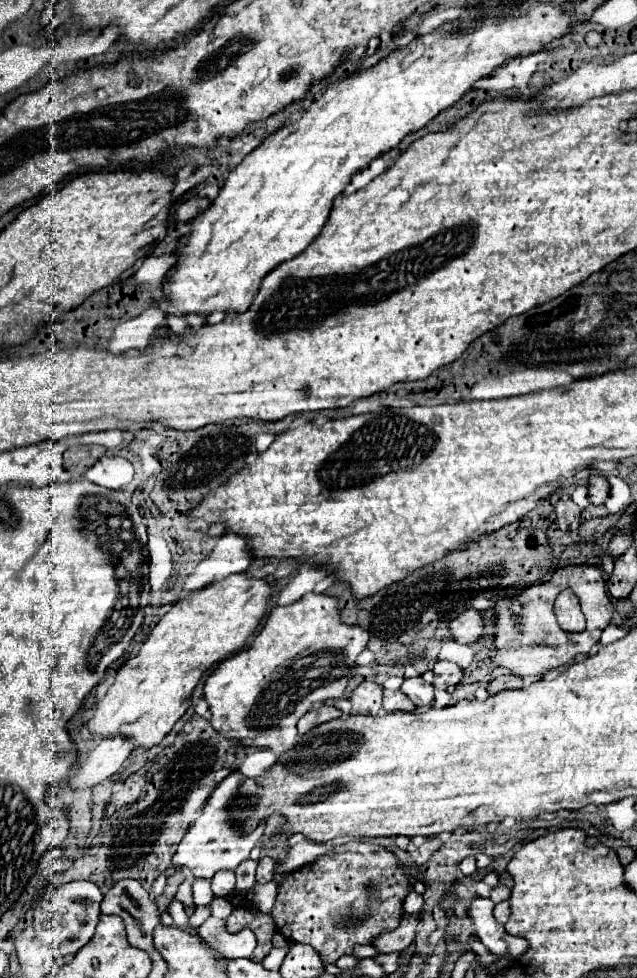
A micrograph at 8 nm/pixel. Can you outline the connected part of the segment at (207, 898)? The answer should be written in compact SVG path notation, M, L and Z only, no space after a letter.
M194 880L194 902L196 902L196 906L206 906L206 904L210 904L212 902L212 898L214 898L214 894L212 894L212 890L210 890L210 880Z

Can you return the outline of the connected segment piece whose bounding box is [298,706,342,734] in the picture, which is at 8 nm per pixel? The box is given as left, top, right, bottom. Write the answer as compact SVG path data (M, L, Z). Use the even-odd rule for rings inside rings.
M318 706L318 708L310 710L310 712L306 712L298 720L298 734L304 734L304 732L308 732L308 730L312 730L312 728L316 728L316 726L328 722L328 720L340 718L340 716L342 716L342 712L338 708L334 708L334 706Z

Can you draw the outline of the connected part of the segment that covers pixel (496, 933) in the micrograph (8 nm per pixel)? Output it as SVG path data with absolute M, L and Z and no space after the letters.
M476 898L470 906L470 918L476 928L476 936L480 942L494 952L496 956L510 956L518 958L526 952L526 942L522 938L506 934L504 926L492 916L494 904L486 904L486 898Z

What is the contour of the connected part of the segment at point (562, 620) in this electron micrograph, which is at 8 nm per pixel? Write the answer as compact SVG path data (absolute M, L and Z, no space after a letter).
M562 592L554 604L556 618L560 628L566 632L582 632L584 630L584 614L580 610L580 602L572 592Z

